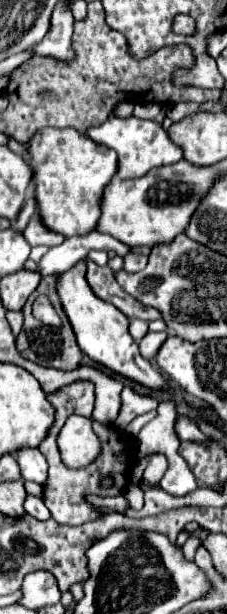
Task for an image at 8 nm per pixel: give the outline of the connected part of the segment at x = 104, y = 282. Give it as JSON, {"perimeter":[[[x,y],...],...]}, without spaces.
{"perimeter":[[[86,260],[86,262],[88,262],[86,280],[88,280],[92,292],[94,292],[98,298],[102,298],[102,300],[114,304],[114,306],[116,306],[122,314],[126,314],[130,320],[132,320],[132,318],[140,318],[140,320],[150,322],[150,320],[160,320],[160,318],[162,318],[156,308],[146,306],[146,304],[140,304],[138,300],[134,300],[132,296],[128,296],[128,294],[120,288],[120,284],[116,282],[116,274],[114,274],[108,266],[100,268],[100,266],[96,266],[92,260]]]}

